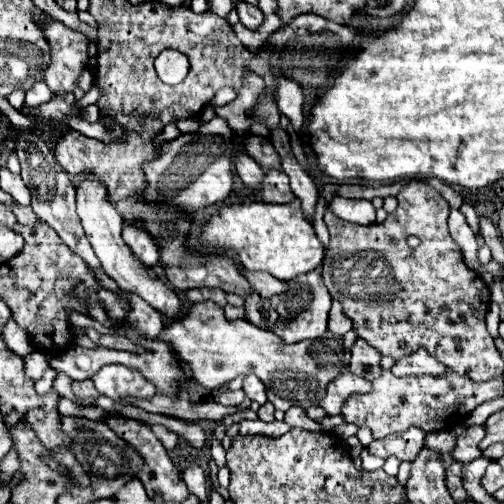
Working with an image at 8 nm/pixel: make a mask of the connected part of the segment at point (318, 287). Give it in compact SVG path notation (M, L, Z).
M240 266L240 274L252 284L254 292L246 296L244 318L258 328L270 330L280 336L284 342L294 344L300 340L314 340L322 338L328 330L328 312L330 312L330 294L324 288L320 268L308 274L300 274L294 280L276 280L268 272L250 272Z

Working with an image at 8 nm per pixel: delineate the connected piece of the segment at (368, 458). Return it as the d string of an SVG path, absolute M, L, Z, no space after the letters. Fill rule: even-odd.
M362 452L362 467L365 471L371 472L383 467L385 460L372 456L369 452Z

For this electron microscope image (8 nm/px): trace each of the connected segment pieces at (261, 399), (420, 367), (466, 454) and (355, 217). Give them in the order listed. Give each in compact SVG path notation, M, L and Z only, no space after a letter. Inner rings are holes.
M246 376L244 378L244 386L242 390L246 392L246 396L258 404L266 404L266 392L264 386L260 384L260 380L256 380L256 376Z
M420 348L416 352L396 360L394 366L390 368L390 372L394 376L422 376L422 374L440 376L440 374L448 372L448 368L444 364L440 364L436 358L428 356L428 352L424 352L424 348Z
M470 426L462 436L456 438L456 448L452 452L454 460L460 464L470 464L472 460L480 458L482 452L478 448L478 442L484 438L484 428L482 426Z
M332 198L330 210L346 222L356 222L356 224L372 224L376 221L376 210L372 202L368 200L348 200L348 198Z

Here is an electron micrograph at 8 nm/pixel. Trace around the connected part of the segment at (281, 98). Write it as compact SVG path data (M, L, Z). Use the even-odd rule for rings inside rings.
M282 72L276 74L276 102L282 114L286 114L294 126L296 132L302 130L304 124L304 114L302 114L302 104L304 104L304 92L302 86L294 80L286 80Z

